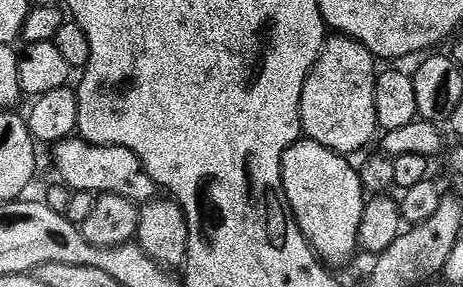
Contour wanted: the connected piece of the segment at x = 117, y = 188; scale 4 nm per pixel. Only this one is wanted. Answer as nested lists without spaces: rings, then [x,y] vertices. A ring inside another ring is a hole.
[[[70,137],[52,148],[53,163],[61,174],[60,182],[70,191],[92,191],[94,196],[118,195],[135,204],[149,202],[158,194],[157,182],[143,169],[139,157],[131,149],[88,143],[80,137]]]

